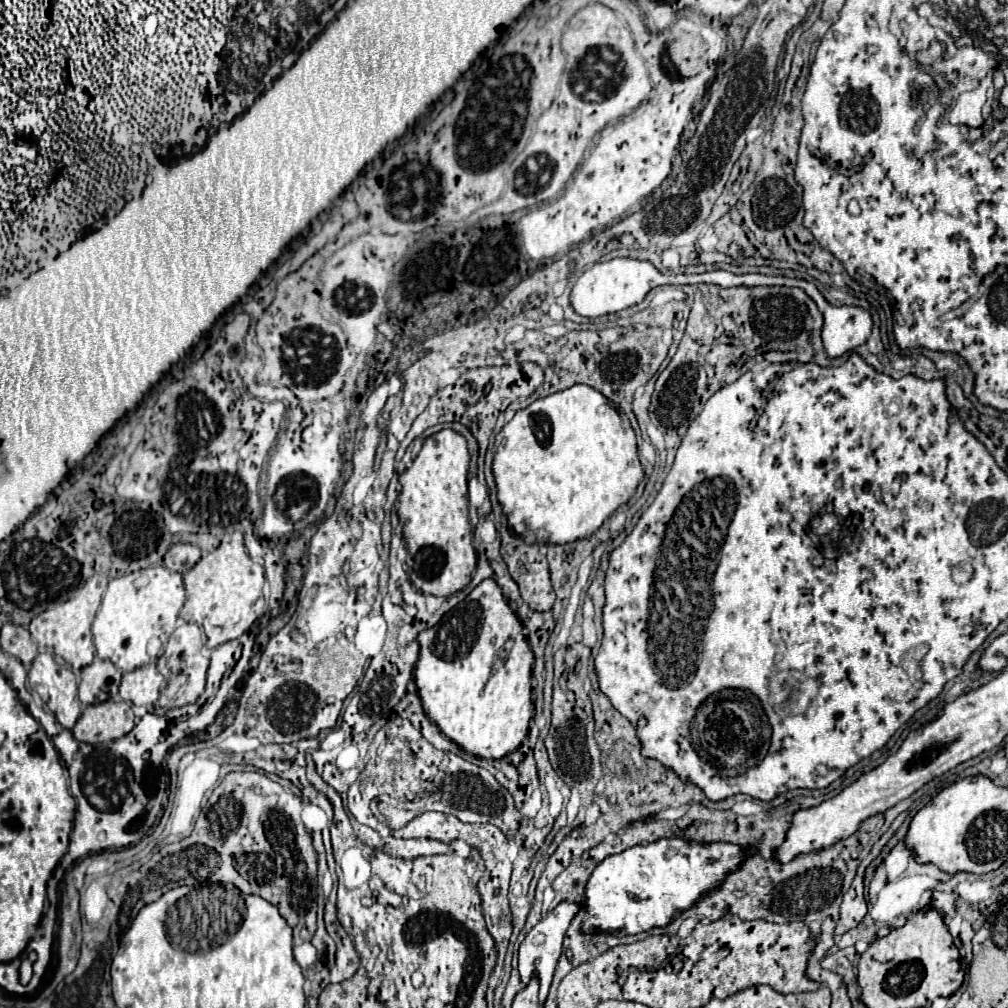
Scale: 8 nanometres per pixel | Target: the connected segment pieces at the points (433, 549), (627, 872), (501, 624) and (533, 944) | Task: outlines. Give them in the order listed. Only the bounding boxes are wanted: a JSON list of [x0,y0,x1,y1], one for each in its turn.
[[398,429,476,597],[582,837,752,935],[414,579,534,759],[520,903,578,1005]]

